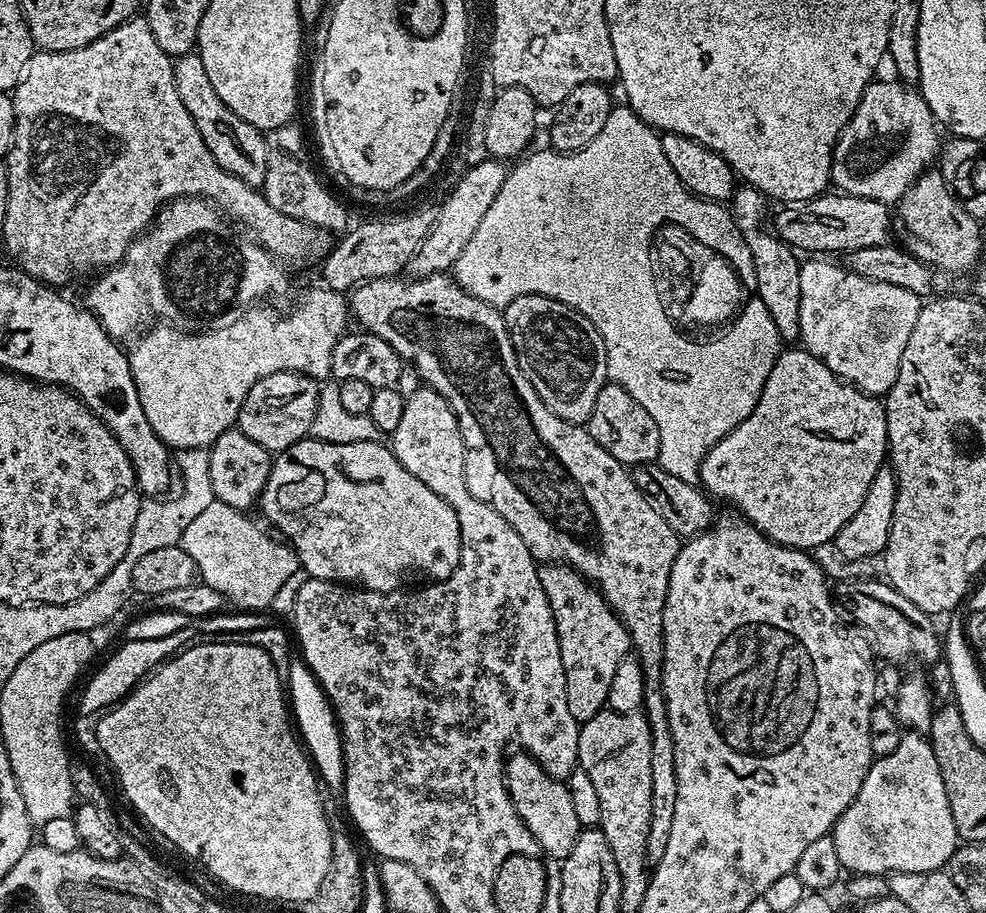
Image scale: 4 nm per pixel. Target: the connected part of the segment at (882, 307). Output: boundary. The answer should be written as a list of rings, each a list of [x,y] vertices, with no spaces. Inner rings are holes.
[[[808,258],[800,265],[801,316],[800,340],[810,354],[818,357],[829,370],[845,384],[852,384],[860,392],[883,397],[894,386],[902,362],[902,350],[910,342],[910,330],[918,322],[922,307],[921,297],[902,286],[888,285],[886,281],[868,280],[847,267],[839,268],[828,258]]]

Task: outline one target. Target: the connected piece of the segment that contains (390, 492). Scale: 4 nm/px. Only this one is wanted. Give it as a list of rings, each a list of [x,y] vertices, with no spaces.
[[[305,438],[290,446],[286,451],[279,453],[273,459],[272,469],[268,485],[264,487],[262,493],[262,505],[264,512],[268,515],[268,520],[276,528],[281,528],[290,541],[296,556],[300,560],[300,566],[313,580],[334,580],[343,582],[349,586],[359,586],[366,588],[370,592],[394,592],[401,587],[403,580],[408,580],[411,576],[428,576],[429,581],[439,582],[452,574],[460,561],[460,517],[456,515],[453,508],[444,501],[430,486],[418,482],[402,462],[392,453],[391,447],[384,442],[360,441],[350,442],[348,445],[328,444],[326,441]]]

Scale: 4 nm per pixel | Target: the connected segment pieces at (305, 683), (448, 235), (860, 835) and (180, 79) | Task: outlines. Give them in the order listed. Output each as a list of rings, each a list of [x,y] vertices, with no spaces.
[[[303,659],[286,668],[286,696],[290,701],[290,712],[298,729],[299,739],[306,749],[319,779],[328,783],[328,788],[336,794],[344,791],[344,750],[340,739],[340,726],[336,722],[336,713],[328,703],[328,695],[320,688],[316,675],[308,669]]]
[[[489,158],[478,166],[468,168],[465,173],[465,176],[453,186],[452,193],[441,202],[440,209],[436,212],[436,220],[434,216],[416,252],[408,259],[406,272],[409,272],[409,277],[423,278],[444,274],[455,265],[462,250],[466,250],[466,242],[474,238],[478,222],[482,222],[486,210],[490,210],[490,202],[494,202],[505,180],[506,168],[501,161]]]
[[[905,731],[898,742],[898,750],[873,759],[858,794],[836,819],[836,827],[830,835],[840,867],[848,874],[887,877],[898,872],[938,871],[949,863],[957,850],[958,837],[946,798],[946,782],[942,782],[942,770],[927,735]]]
[[[195,51],[188,52],[173,63],[172,73],[178,90],[178,98],[182,98],[182,106],[190,110],[194,122],[198,126],[198,134],[202,134],[202,142],[214,154],[218,166],[224,172],[229,172],[234,178],[248,184],[251,188],[263,189],[268,165],[268,141],[265,133],[259,128],[250,126],[222,98],[218,98],[214,86],[210,86],[210,78],[206,75],[206,66],[202,66],[202,58]]]

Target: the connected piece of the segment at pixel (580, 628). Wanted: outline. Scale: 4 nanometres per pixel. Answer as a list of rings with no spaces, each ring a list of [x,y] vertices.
[[[544,562],[539,565],[539,570],[542,590],[546,590],[546,602],[550,602],[558,634],[558,646],[566,674],[566,702],[570,706],[570,714],[574,714],[576,721],[583,722],[594,718],[594,714],[603,711],[608,703],[610,682],[614,682],[614,670],[618,670],[618,662],[622,662],[630,652],[628,627],[614,611],[605,593],[593,587],[583,575],[580,577],[575,567],[564,562]]]

